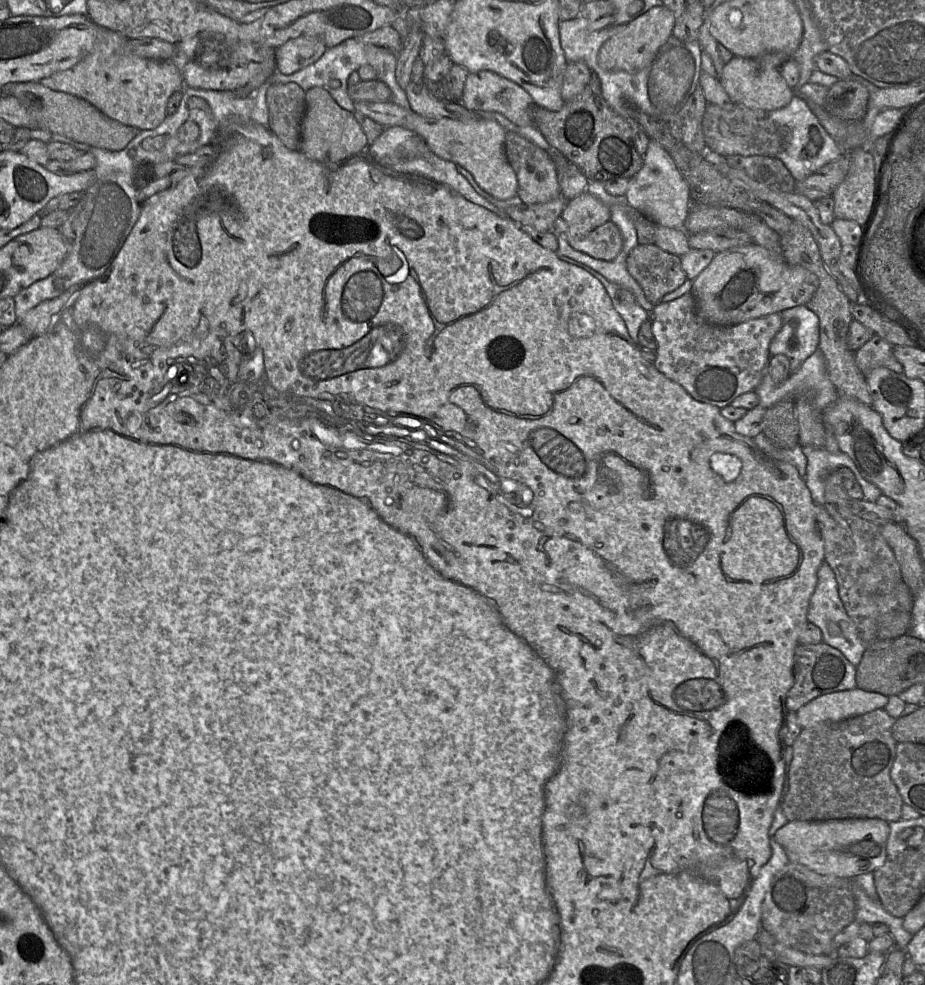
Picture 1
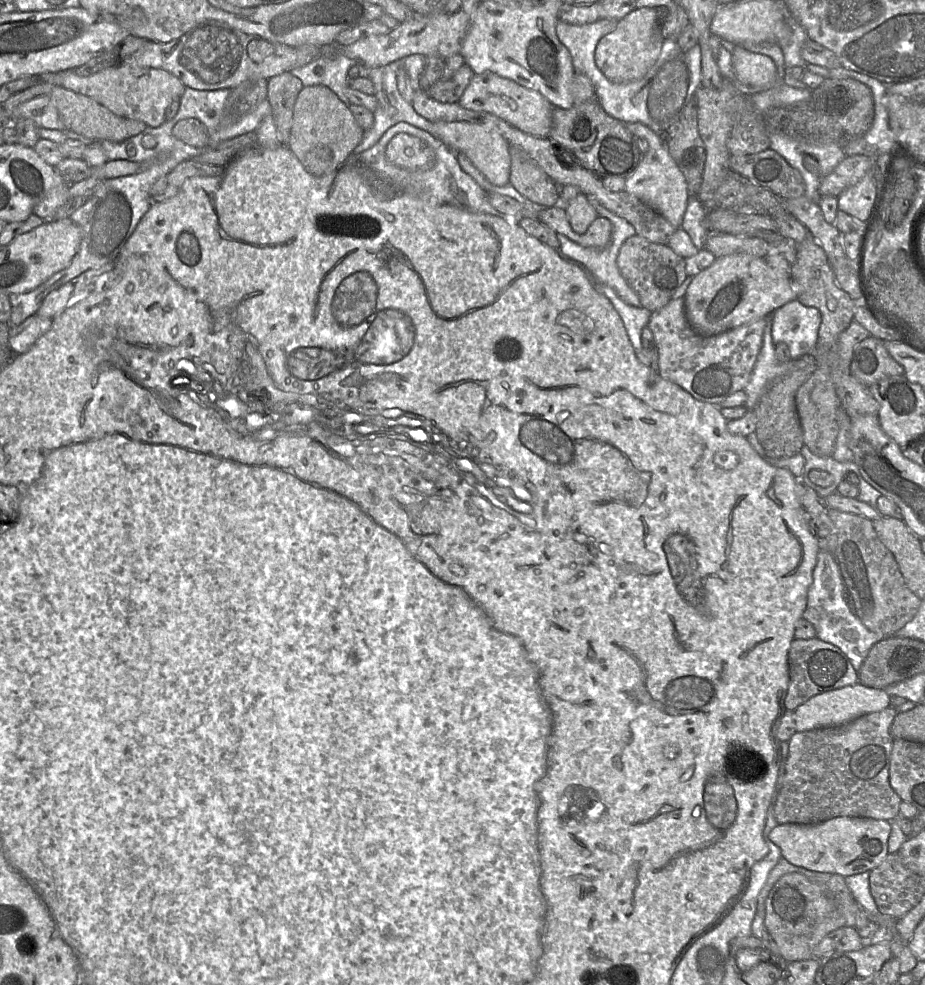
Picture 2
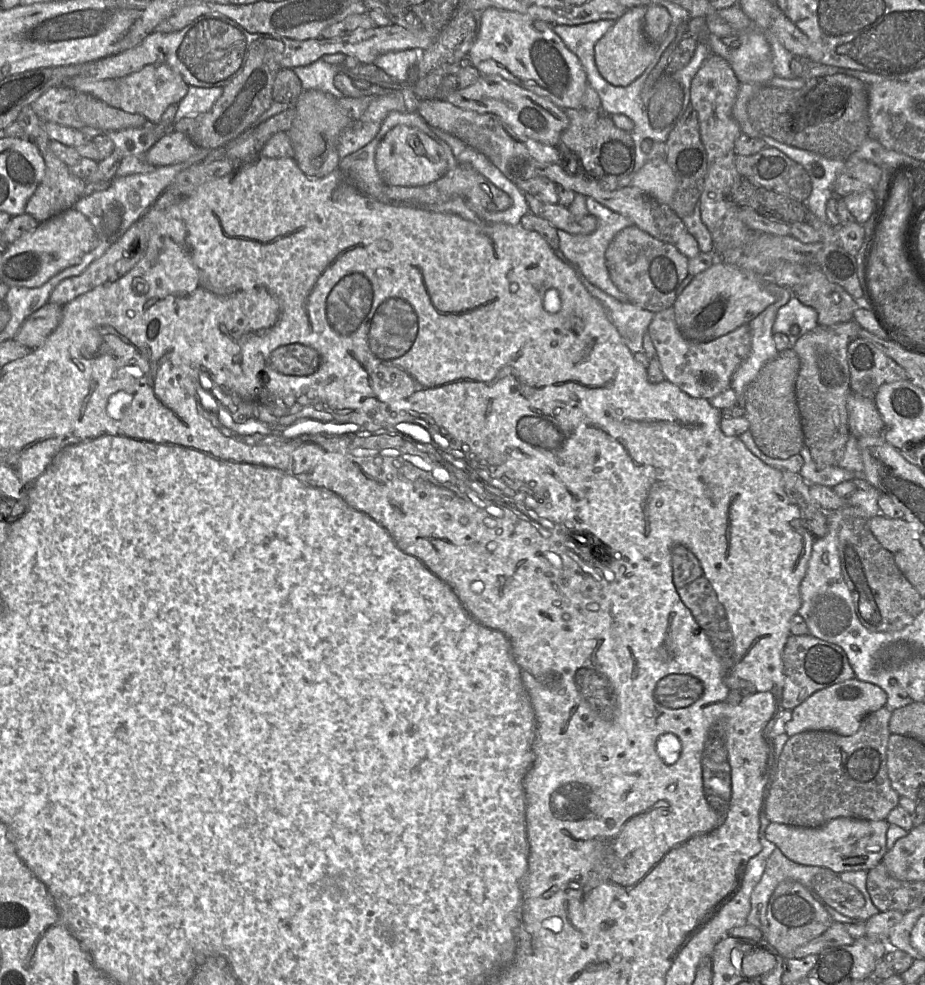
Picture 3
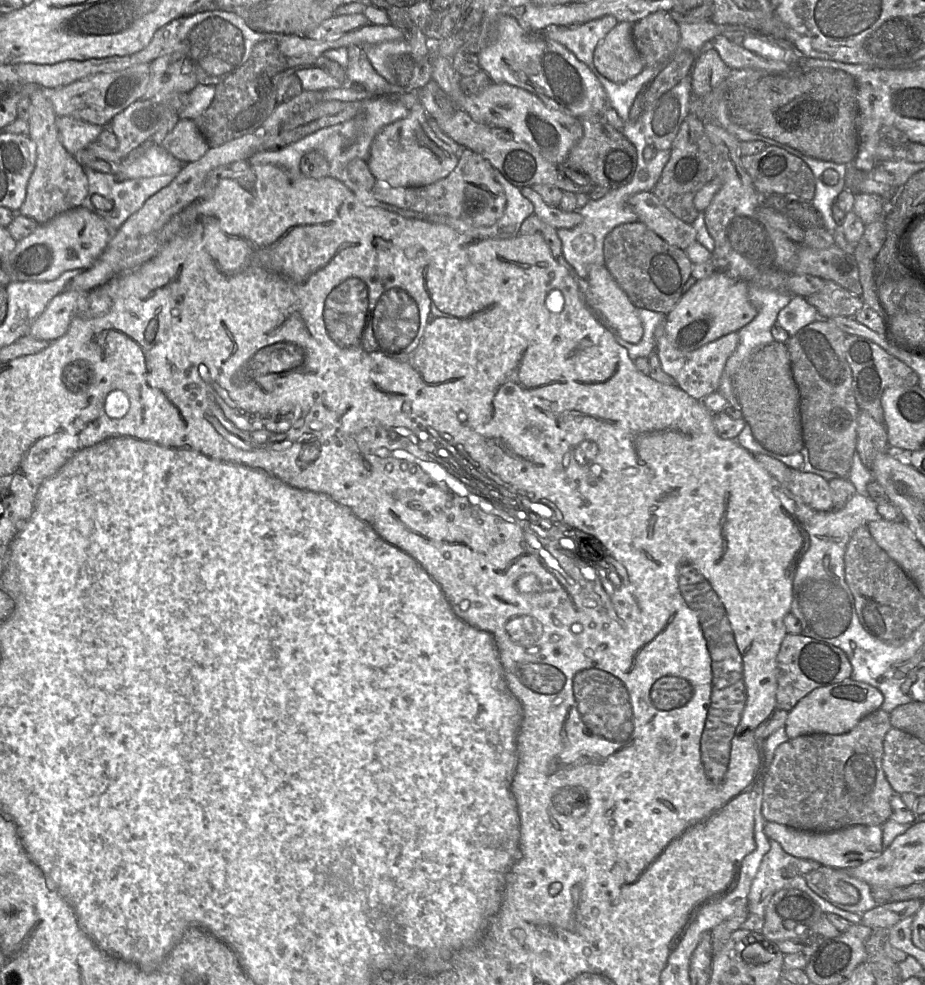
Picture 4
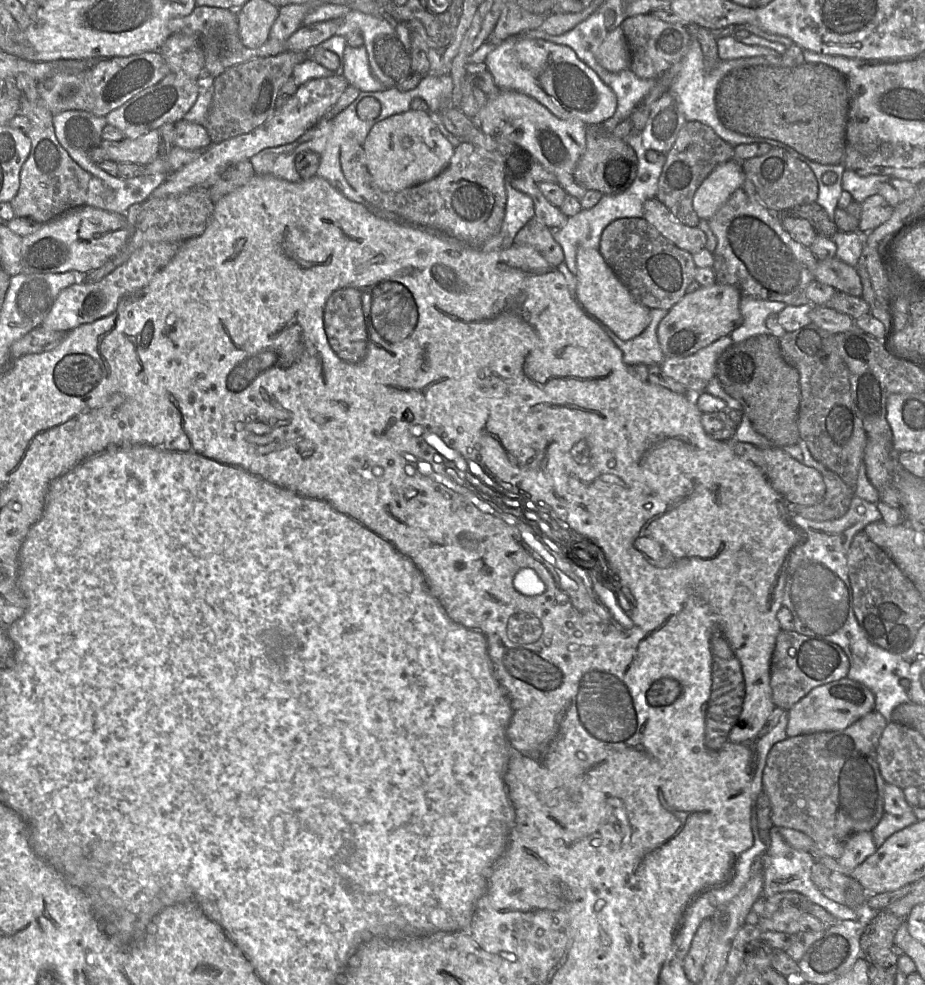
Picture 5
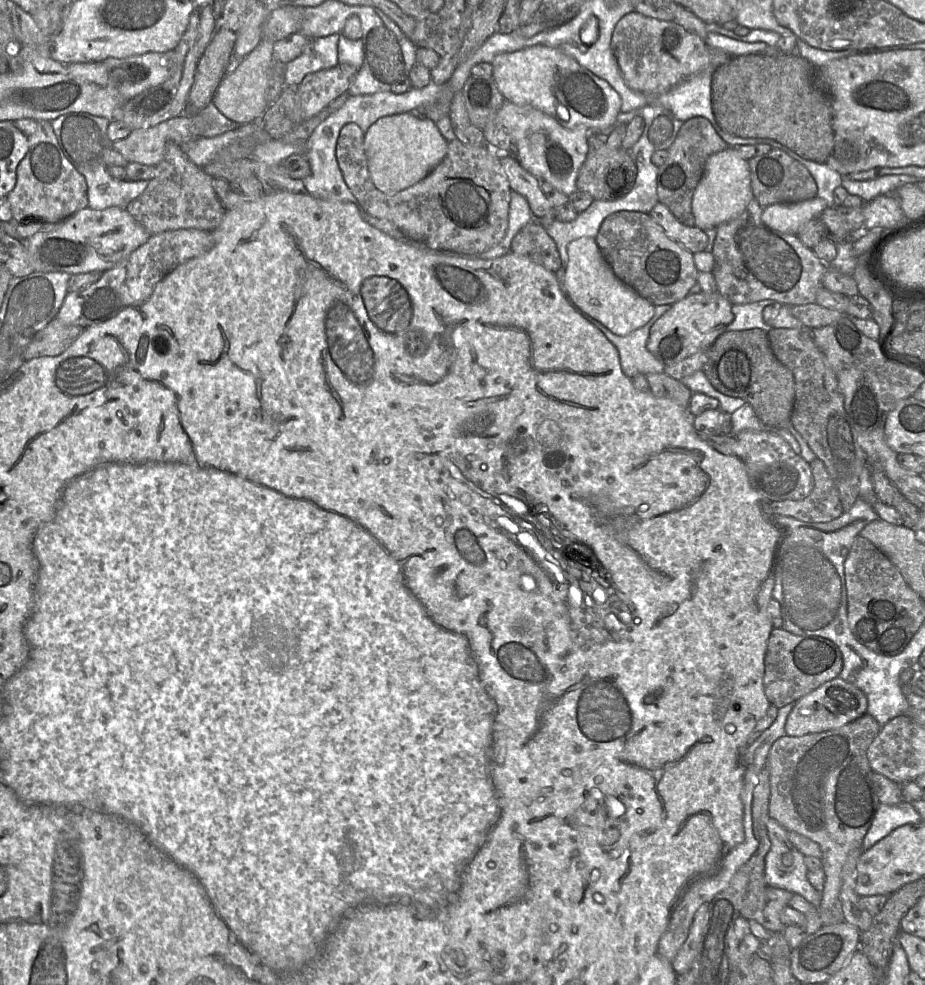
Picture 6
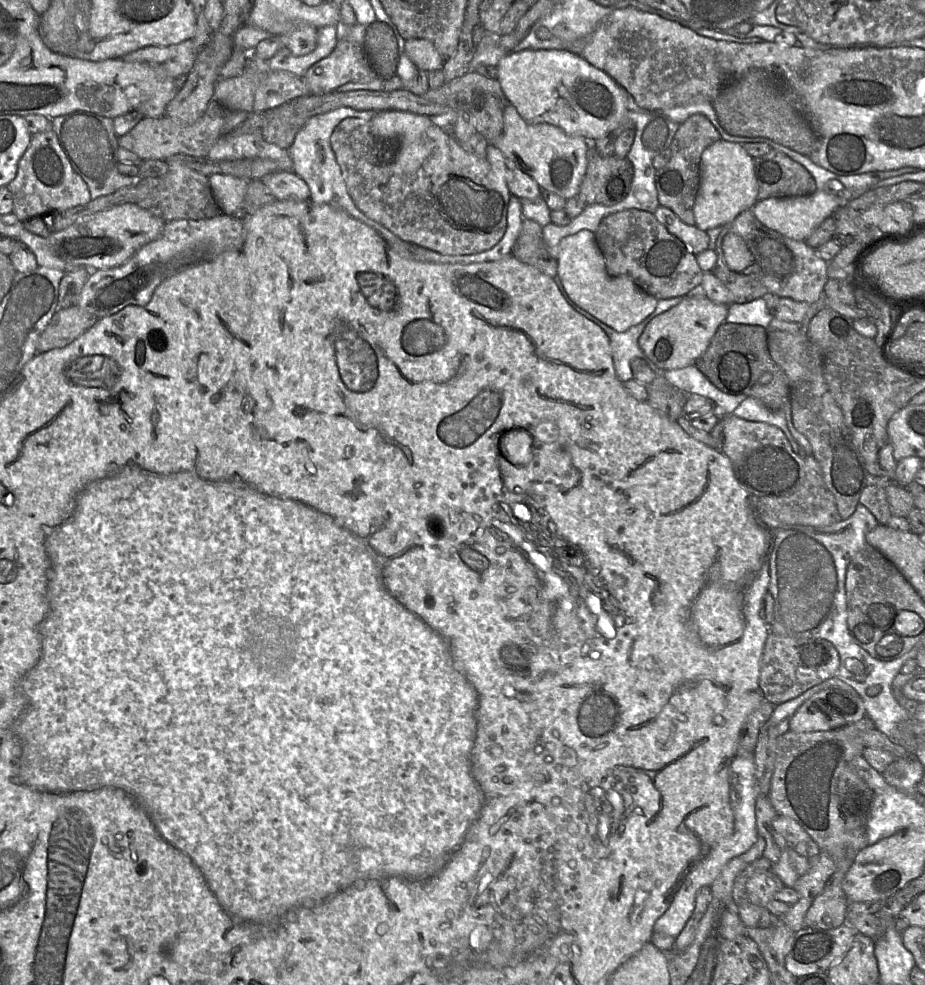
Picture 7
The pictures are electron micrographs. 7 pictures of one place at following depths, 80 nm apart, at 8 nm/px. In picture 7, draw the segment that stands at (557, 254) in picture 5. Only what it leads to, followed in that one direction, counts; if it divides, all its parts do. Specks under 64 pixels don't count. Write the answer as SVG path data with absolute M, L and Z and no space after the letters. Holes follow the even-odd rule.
M520 234L513 246L512 255L553 279L557 276L558 261L550 254L542 237Z

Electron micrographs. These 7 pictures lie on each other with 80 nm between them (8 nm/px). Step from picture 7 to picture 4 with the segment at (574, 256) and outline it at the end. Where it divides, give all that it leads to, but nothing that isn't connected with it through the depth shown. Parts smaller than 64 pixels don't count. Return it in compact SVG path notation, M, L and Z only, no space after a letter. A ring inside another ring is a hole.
M592 265L587 277L589 290L584 294L588 306L629 343L638 343L643 324L636 307L618 285L605 265Z

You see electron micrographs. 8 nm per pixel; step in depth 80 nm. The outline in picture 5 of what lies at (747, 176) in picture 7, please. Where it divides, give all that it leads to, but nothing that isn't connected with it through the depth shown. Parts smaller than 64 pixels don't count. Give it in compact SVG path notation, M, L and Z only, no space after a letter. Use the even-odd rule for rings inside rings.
M729 160L718 165L702 182L693 197L699 219L709 220L745 181L742 161Z

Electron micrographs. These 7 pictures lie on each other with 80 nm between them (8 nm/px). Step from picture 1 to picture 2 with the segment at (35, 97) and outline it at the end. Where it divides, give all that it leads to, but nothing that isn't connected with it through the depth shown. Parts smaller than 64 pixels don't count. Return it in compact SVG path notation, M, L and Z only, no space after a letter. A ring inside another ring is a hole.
M55 87L48 95L53 105L57 108L64 126L68 130L87 138L120 143L138 135L147 128L147 125L142 121L118 116L91 97L75 93L63 87Z

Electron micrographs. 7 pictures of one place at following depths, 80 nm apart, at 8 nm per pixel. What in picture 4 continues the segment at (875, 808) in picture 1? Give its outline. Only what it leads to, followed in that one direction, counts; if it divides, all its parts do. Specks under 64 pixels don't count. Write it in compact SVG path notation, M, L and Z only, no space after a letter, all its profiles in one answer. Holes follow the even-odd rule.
M878 709L861 719L847 733L806 734L779 745L763 780L762 814L765 820L813 833L886 822L891 814L890 799L895 793L882 768L883 741L892 727L889 716L890 713Z

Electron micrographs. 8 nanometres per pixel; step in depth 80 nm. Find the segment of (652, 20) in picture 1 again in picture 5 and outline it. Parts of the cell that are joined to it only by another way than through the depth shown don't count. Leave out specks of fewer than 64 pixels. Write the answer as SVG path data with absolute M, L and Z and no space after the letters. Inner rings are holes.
M621 26L611 30L596 51L597 62L610 72L629 69L631 53Z

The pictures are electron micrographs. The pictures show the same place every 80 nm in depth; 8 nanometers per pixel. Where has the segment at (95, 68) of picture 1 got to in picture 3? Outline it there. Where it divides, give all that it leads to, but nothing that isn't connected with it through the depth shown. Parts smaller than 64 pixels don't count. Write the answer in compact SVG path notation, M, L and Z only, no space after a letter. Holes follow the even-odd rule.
M166 64L147 65L126 77L88 80L71 79L69 85L77 92L89 94L113 108L131 114L140 114L154 125L159 124L167 107L178 104L187 94L189 85Z

